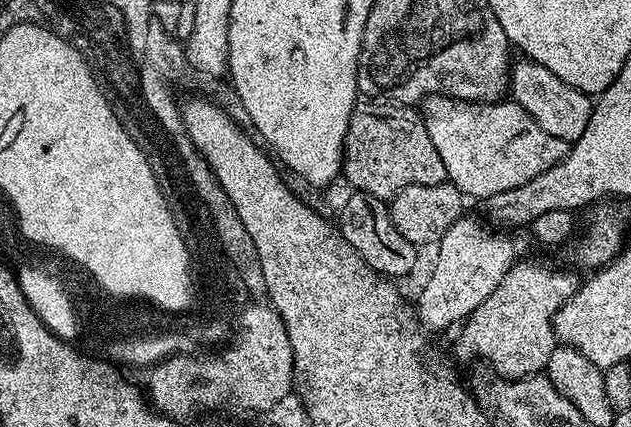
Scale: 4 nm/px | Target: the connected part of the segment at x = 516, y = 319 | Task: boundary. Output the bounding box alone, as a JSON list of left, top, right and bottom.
[457,260,578,377]

